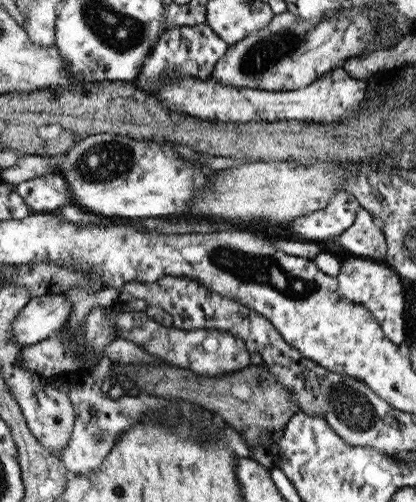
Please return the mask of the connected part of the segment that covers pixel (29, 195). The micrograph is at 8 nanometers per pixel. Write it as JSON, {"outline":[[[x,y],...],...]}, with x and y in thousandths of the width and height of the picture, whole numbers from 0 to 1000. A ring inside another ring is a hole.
{"outline":[[[142,343],[48,365],[43,386],[84,424],[132,424],[159,406],[173,406],[173,388],[163,384],[159,361]]]}

